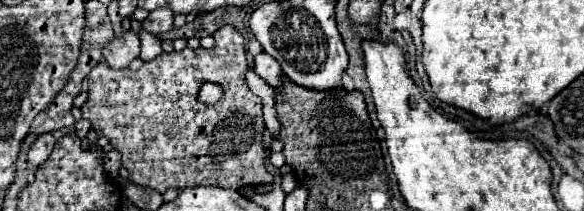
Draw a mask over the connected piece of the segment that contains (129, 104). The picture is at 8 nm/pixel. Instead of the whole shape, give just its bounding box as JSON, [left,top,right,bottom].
[81,25,273,193]

